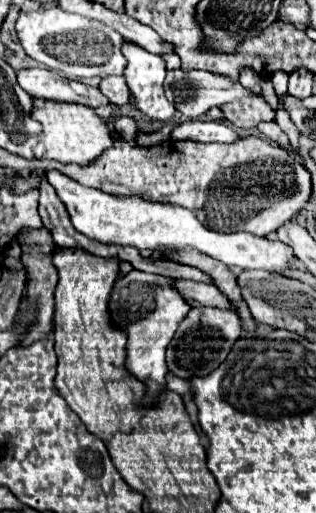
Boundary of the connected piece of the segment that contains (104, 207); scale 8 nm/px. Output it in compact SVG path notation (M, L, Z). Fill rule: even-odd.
M57 170L43 172L45 180L55 188L59 200L65 204L65 210L71 218L71 224L77 232L99 240L107 244L131 244L139 250L155 250L155 248L197 248L199 252L205 252L213 256L215 260L225 262L227 266L237 264L241 268L261 268L261 270L281 270L289 268L289 262L295 258L293 250L287 244L281 244L281 240L269 240L259 238L249 232L235 232L235 234L221 234L205 228L193 212L177 206L165 206L165 204L153 204L147 200L135 198L117 198L109 196L105 192L97 192L93 188L85 188L77 184L75 180L69 180L65 174Z

